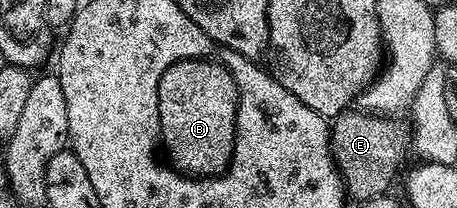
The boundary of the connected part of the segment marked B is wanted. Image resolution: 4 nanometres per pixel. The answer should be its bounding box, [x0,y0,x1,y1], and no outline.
[158,58,237,176]

